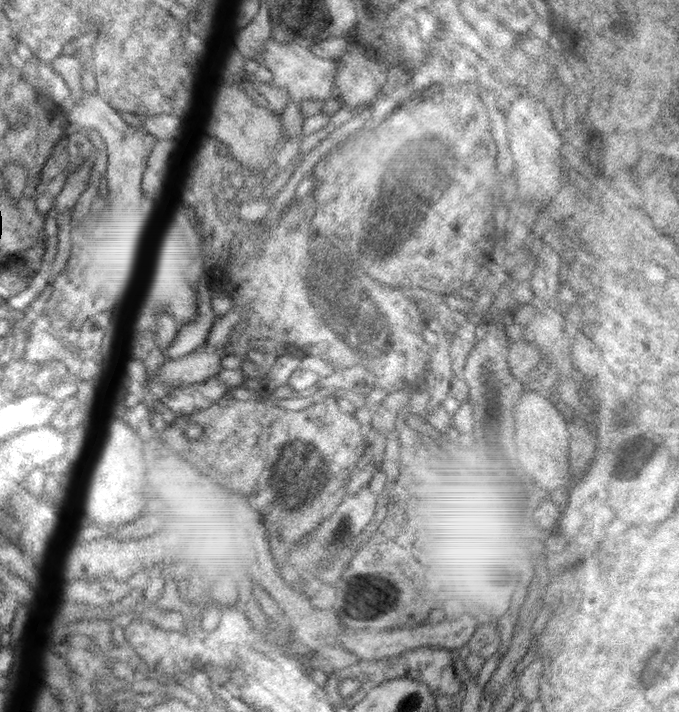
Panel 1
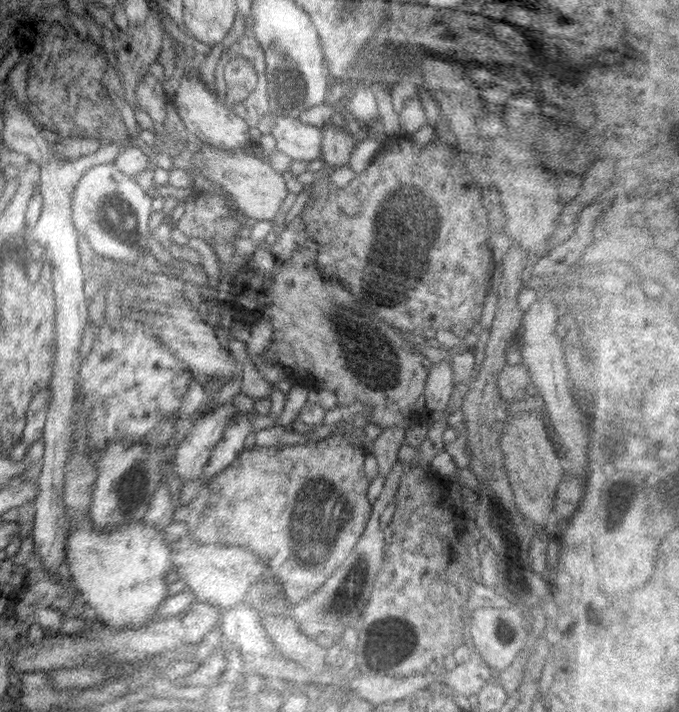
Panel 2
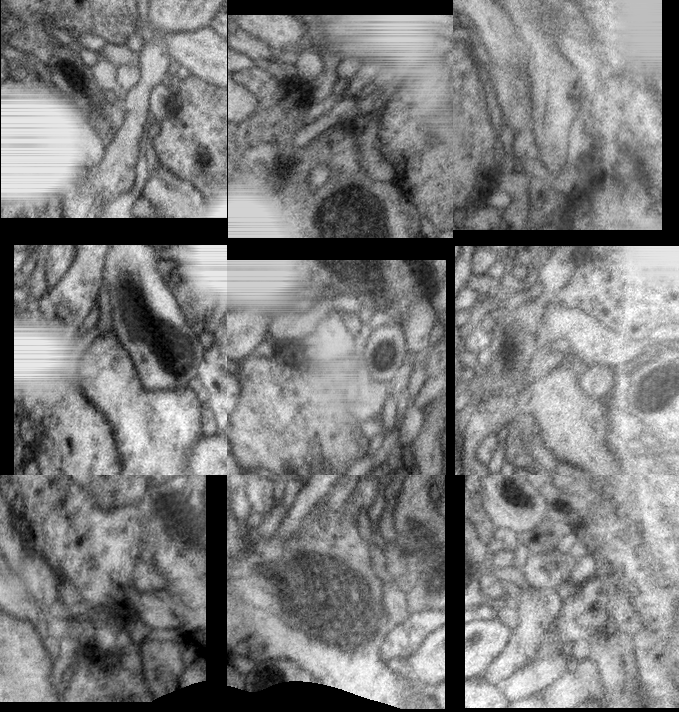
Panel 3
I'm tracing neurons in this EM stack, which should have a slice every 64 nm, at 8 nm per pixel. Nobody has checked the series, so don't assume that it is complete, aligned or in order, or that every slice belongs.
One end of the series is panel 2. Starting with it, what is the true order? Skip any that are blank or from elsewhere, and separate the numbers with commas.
2, 1, 3

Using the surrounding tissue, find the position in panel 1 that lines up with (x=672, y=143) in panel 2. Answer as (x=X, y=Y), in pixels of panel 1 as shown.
(x=668, y=117)

